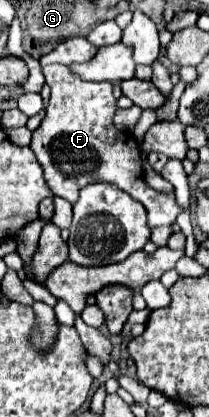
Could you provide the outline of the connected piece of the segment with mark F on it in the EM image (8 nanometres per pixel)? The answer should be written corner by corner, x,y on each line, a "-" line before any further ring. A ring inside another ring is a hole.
47,65
43,67
43,75
51,87
51,97
47,113
41,125
33,131
29,147
45,171
45,181
51,191
57,197
75,203
85,185
115,183
133,199
143,203
149,229
175,223
175,217
181,211
175,203
175,195
159,193
143,181
141,151
135,137
117,129
113,123
117,105
111,93
111,83
83,81
71,75
67,65

